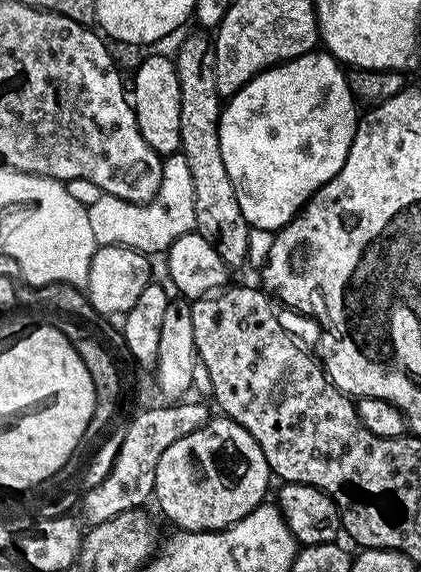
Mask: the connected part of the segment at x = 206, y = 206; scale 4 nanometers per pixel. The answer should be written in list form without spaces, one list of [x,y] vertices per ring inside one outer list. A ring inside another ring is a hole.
[[[208,34],[189,35],[175,54],[179,77],[179,137],[180,153],[187,159],[187,166],[194,185],[194,209],[196,234],[203,236],[223,257],[231,269],[237,269],[251,255],[251,228],[239,209],[239,197],[235,197],[235,185],[227,177],[227,164],[223,161],[223,149],[219,149],[219,125],[223,97],[215,81],[215,53],[213,39]]]

